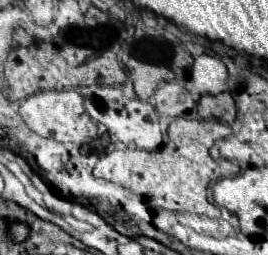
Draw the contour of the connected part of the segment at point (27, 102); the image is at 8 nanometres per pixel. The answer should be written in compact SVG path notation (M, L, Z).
M51 89L35 93L19 103L19 115L23 117L25 125L41 137L49 137L61 143L87 143L97 137L97 125L91 121L83 107L83 95L75 89Z

